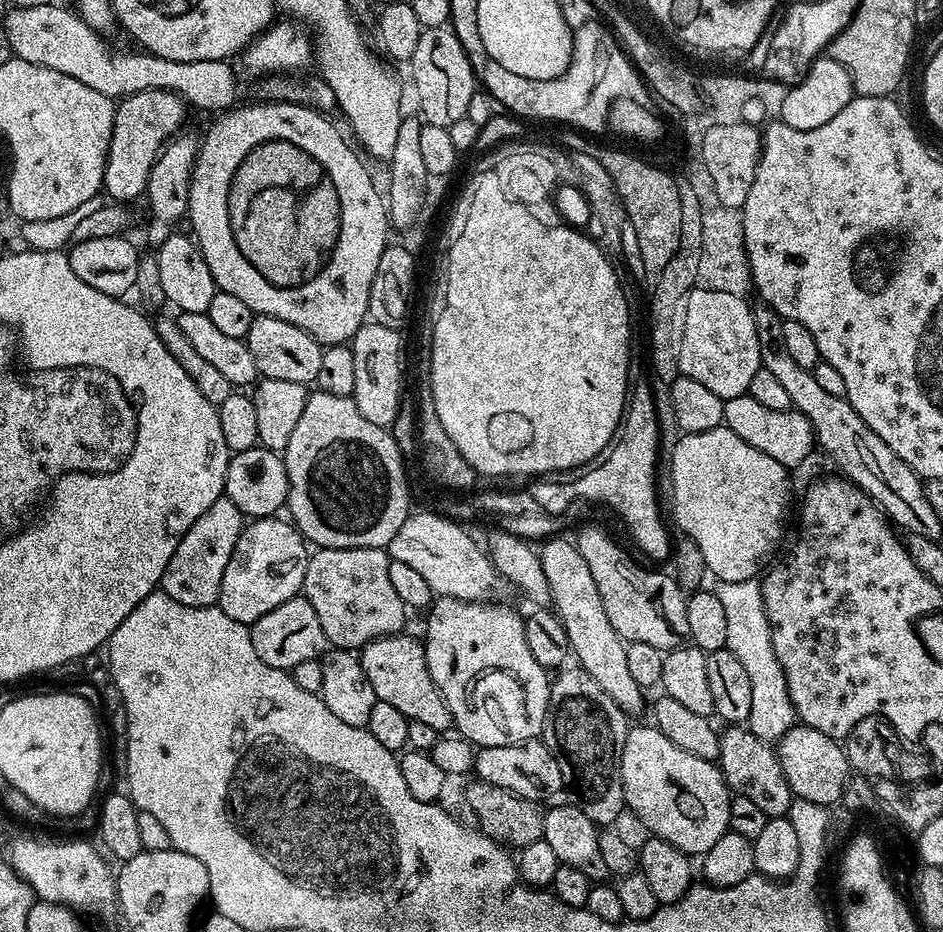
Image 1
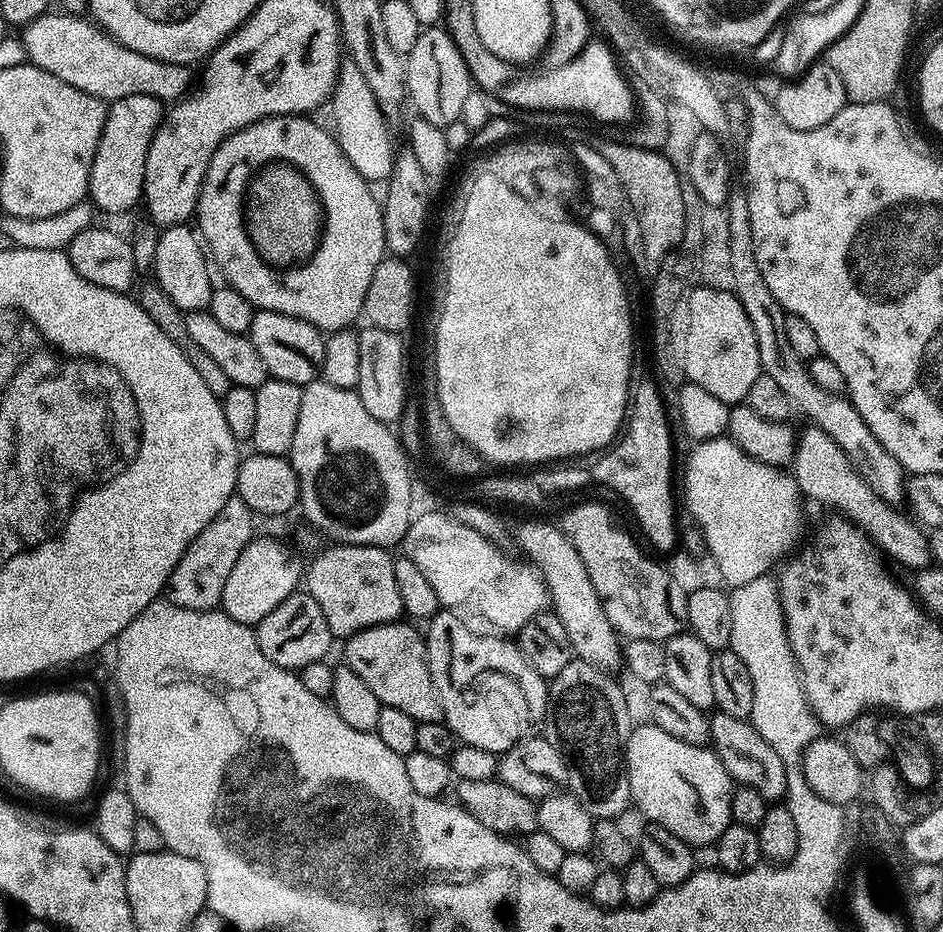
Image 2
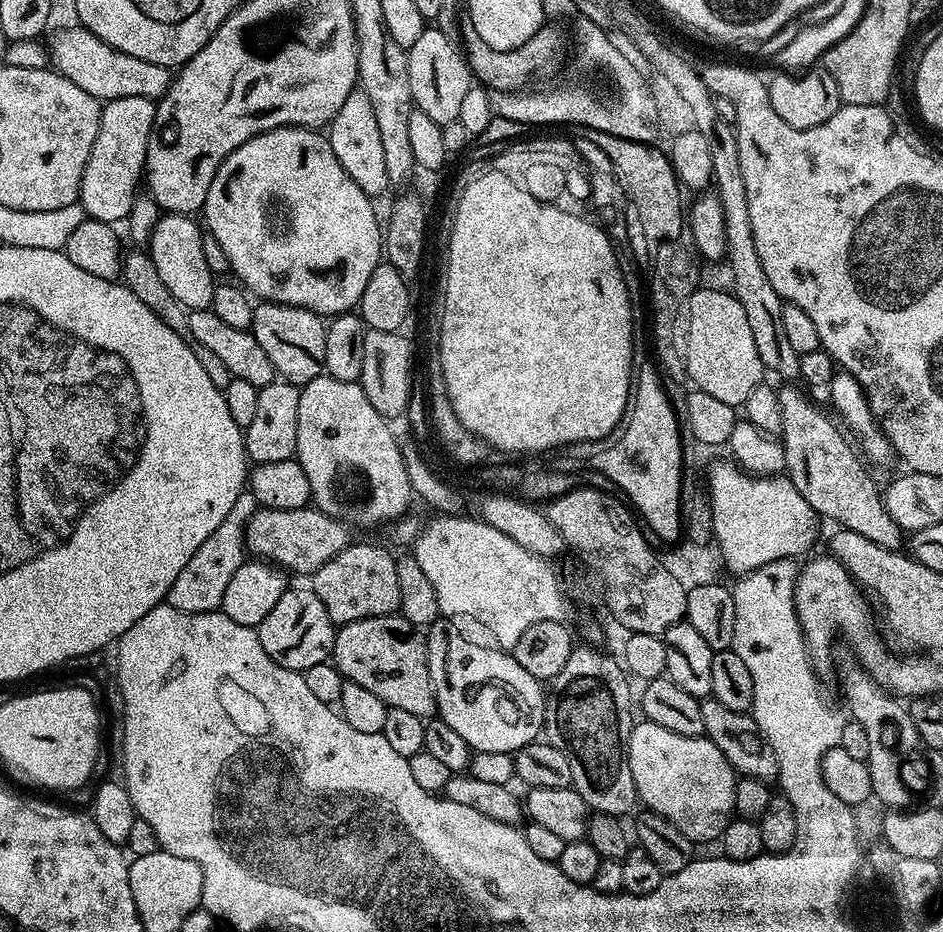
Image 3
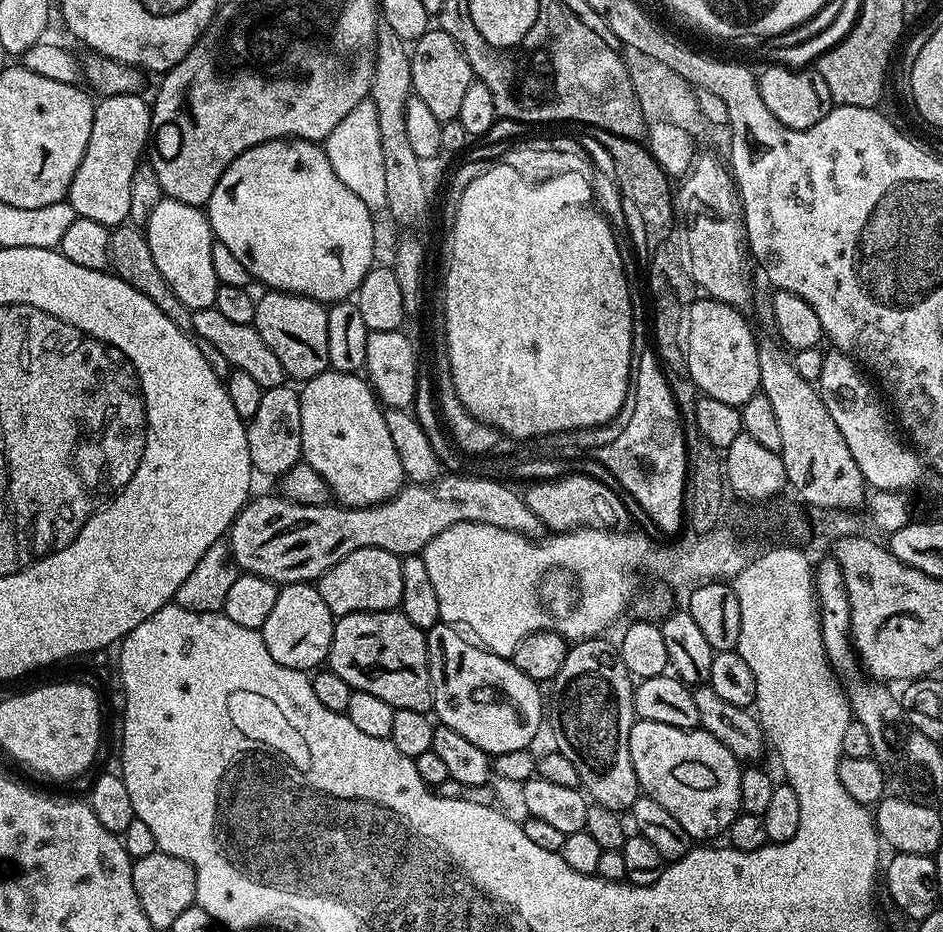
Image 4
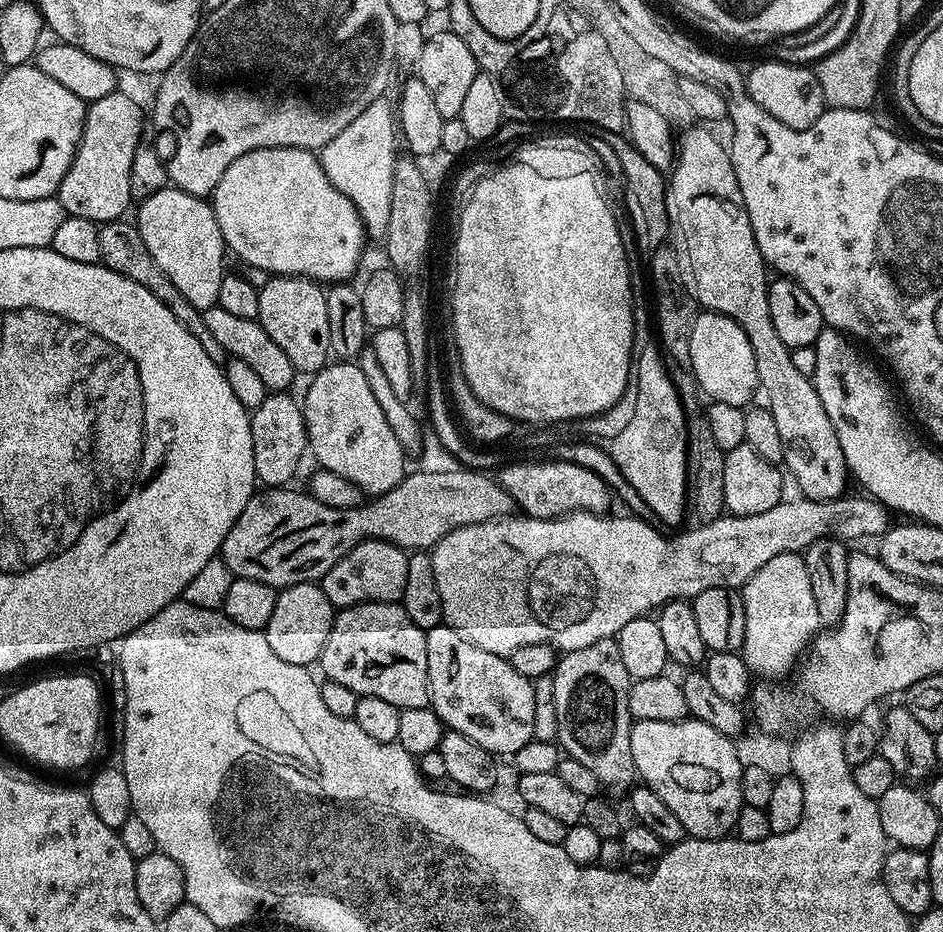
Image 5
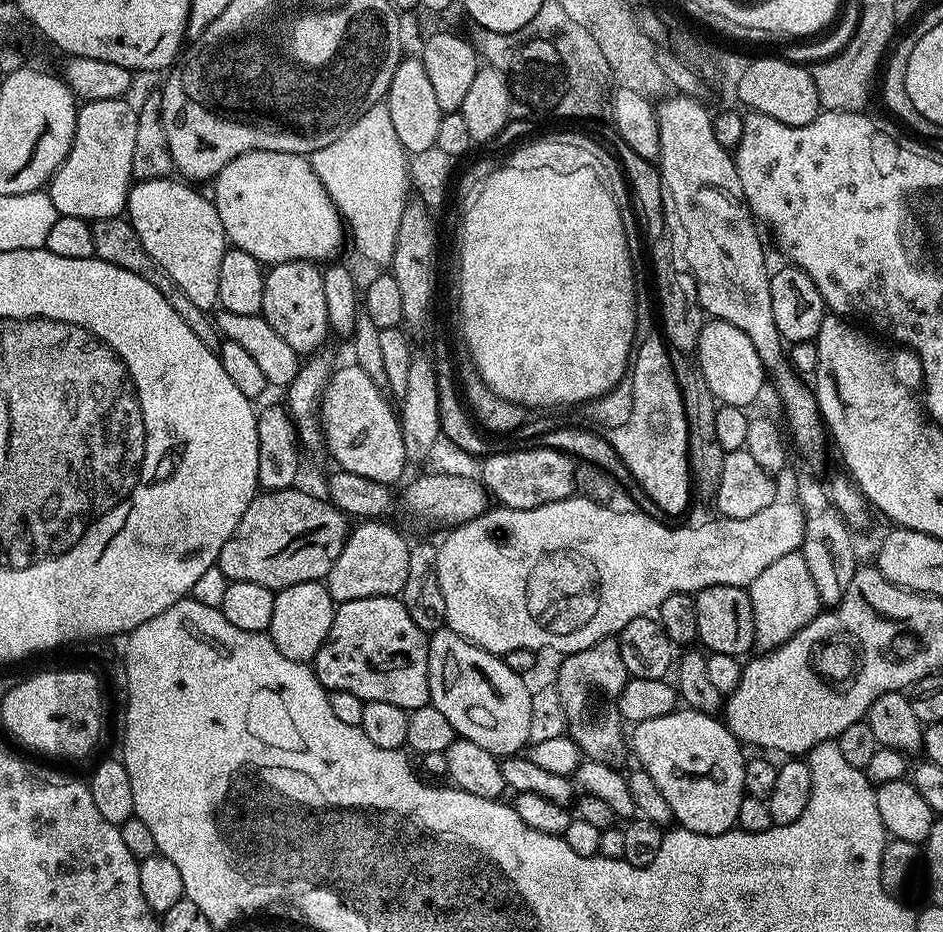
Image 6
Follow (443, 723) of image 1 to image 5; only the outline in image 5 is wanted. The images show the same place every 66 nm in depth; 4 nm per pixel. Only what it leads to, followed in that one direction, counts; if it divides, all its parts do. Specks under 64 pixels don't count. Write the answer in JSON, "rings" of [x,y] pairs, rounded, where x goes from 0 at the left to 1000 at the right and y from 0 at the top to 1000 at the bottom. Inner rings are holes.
{"rings":[[[427,647],[378,648],[353,660],[337,717],[347,729],[363,733],[381,748],[406,749],[425,761],[452,760],[456,755],[453,688],[451,675],[435,667]]]}

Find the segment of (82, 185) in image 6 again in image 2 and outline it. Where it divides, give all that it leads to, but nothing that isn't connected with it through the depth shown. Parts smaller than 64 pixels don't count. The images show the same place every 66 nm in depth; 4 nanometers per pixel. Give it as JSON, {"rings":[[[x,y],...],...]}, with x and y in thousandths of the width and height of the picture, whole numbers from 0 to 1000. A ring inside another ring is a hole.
{"rings":[[[138,101],[138,105],[125,105],[113,113],[108,135],[108,148],[104,152],[104,161],[100,165],[100,174],[95,178],[95,195],[93,210],[99,220],[107,227],[136,227],[150,218],[153,209],[153,188],[155,187],[155,165],[159,161],[159,152],[170,138],[176,116],[173,111],[155,101]]]}

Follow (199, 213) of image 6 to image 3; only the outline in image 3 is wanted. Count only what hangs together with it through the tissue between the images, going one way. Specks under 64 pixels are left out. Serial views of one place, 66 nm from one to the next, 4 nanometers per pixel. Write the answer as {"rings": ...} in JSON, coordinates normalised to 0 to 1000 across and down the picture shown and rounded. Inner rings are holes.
{"rings":[[[171,231],[166,241],[163,242],[159,274],[173,305],[180,310],[180,315],[185,315],[185,320],[189,320],[194,330],[224,332],[230,302],[225,300],[225,288],[221,284],[220,273],[216,271],[217,254],[214,252],[213,241],[211,239],[208,241],[208,238],[203,232]]]}

